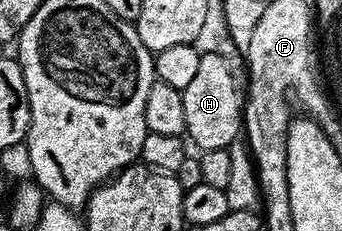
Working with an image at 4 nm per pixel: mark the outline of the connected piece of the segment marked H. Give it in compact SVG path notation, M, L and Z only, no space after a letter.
M218 52L202 53L197 74L181 95L185 134L192 145L193 142L197 145L198 151L228 148L238 141L243 130L243 94L234 87L223 56Z

